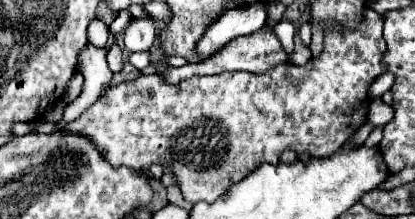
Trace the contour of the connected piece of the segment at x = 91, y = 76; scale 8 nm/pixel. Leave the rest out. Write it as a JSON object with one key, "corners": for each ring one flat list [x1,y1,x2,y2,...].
{"corners":[[90,48,90,52,80,52,78,70,84,76,84,90,72,104,66,106,62,120,56,124,56,130,70,124,72,120,76,120,86,110,86,106,96,102,102,96,102,92,106,92,106,86,112,78,112,72,106,64,104,48]]}

